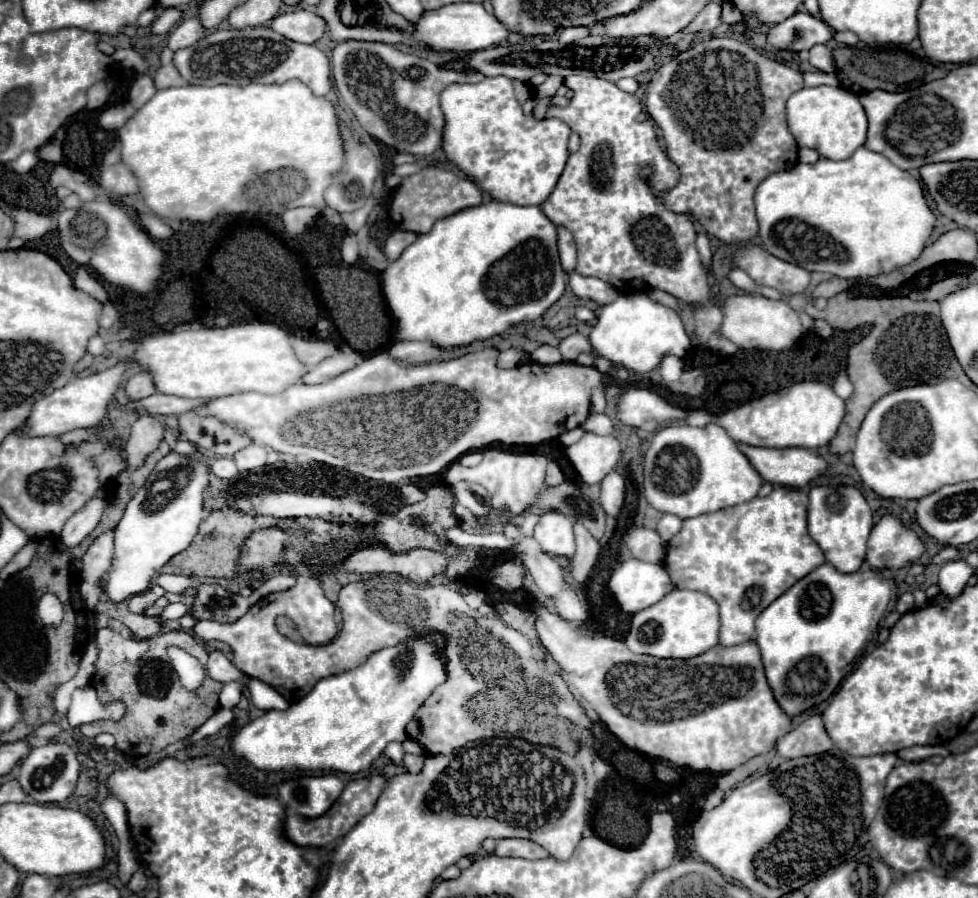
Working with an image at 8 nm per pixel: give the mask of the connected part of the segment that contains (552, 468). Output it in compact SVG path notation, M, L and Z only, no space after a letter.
M550 462L548 464L548 472L546 472L544 486L560 486L562 482L564 482L564 474L560 472L560 468L558 468L556 462Z

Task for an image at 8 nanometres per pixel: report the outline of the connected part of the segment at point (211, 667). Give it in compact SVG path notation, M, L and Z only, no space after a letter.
M212 652L208 658L208 674L210 678L226 684L226 682L234 682L240 680L244 674L222 654L222 652Z

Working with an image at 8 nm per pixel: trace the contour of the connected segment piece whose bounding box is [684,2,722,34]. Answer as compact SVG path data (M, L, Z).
M710 2L688 26L684 32L688 34L696 34L696 32L712 32L720 26L720 4Z

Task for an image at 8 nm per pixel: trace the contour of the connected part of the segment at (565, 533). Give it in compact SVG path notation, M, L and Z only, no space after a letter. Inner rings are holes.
M546 512L540 516L540 522L534 528L534 538L546 554L572 558L576 552L572 522L574 520L564 514Z

